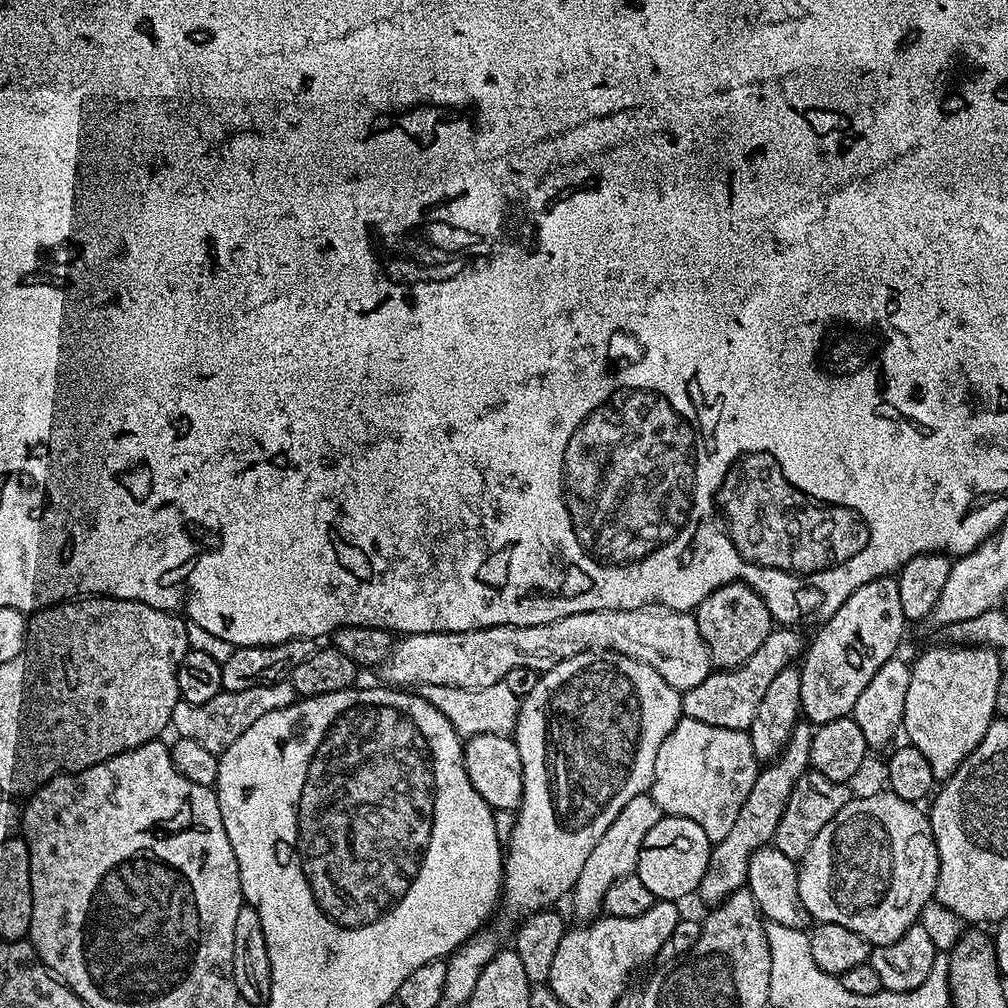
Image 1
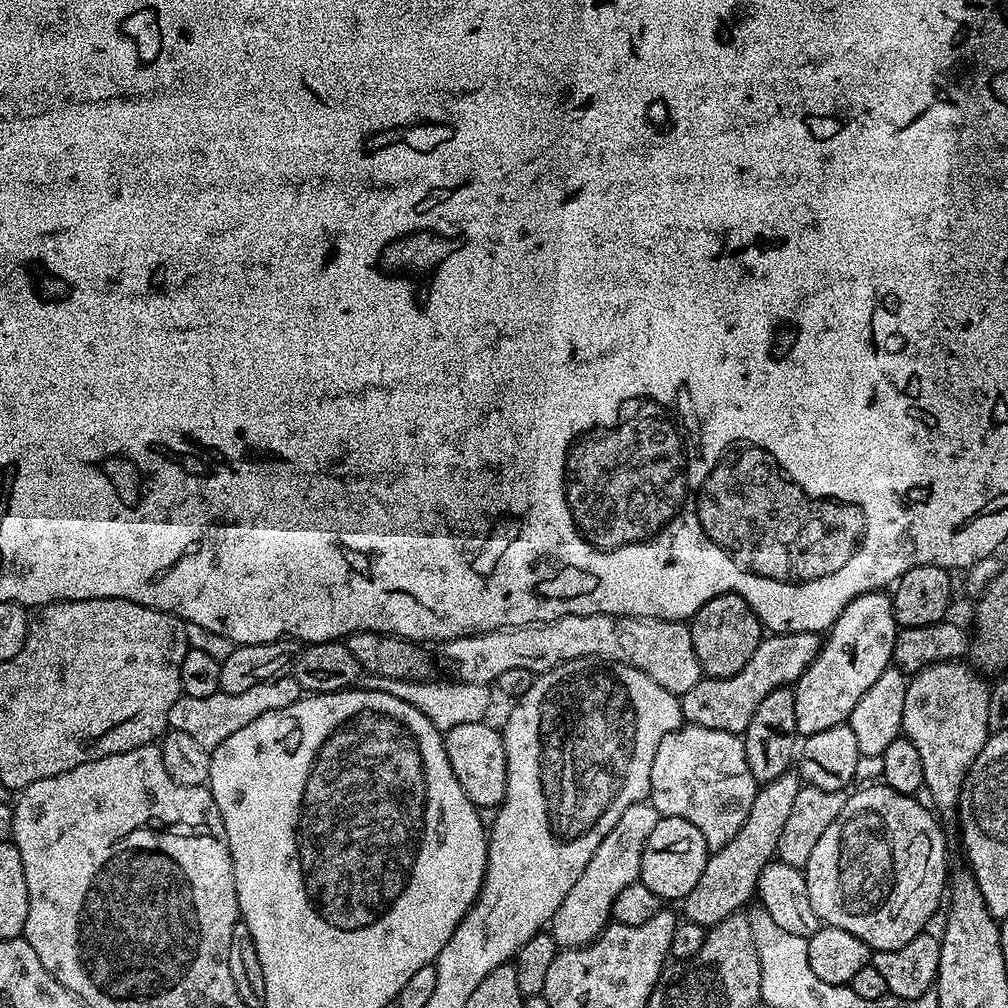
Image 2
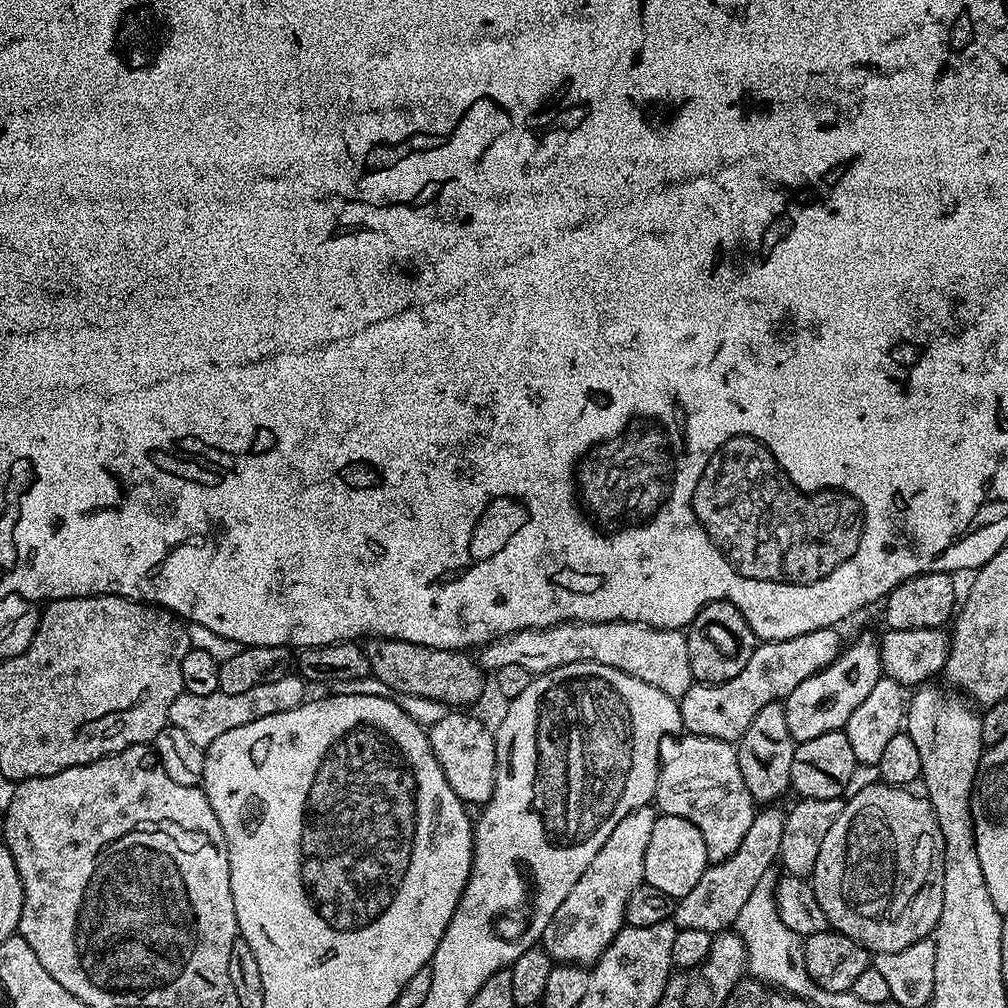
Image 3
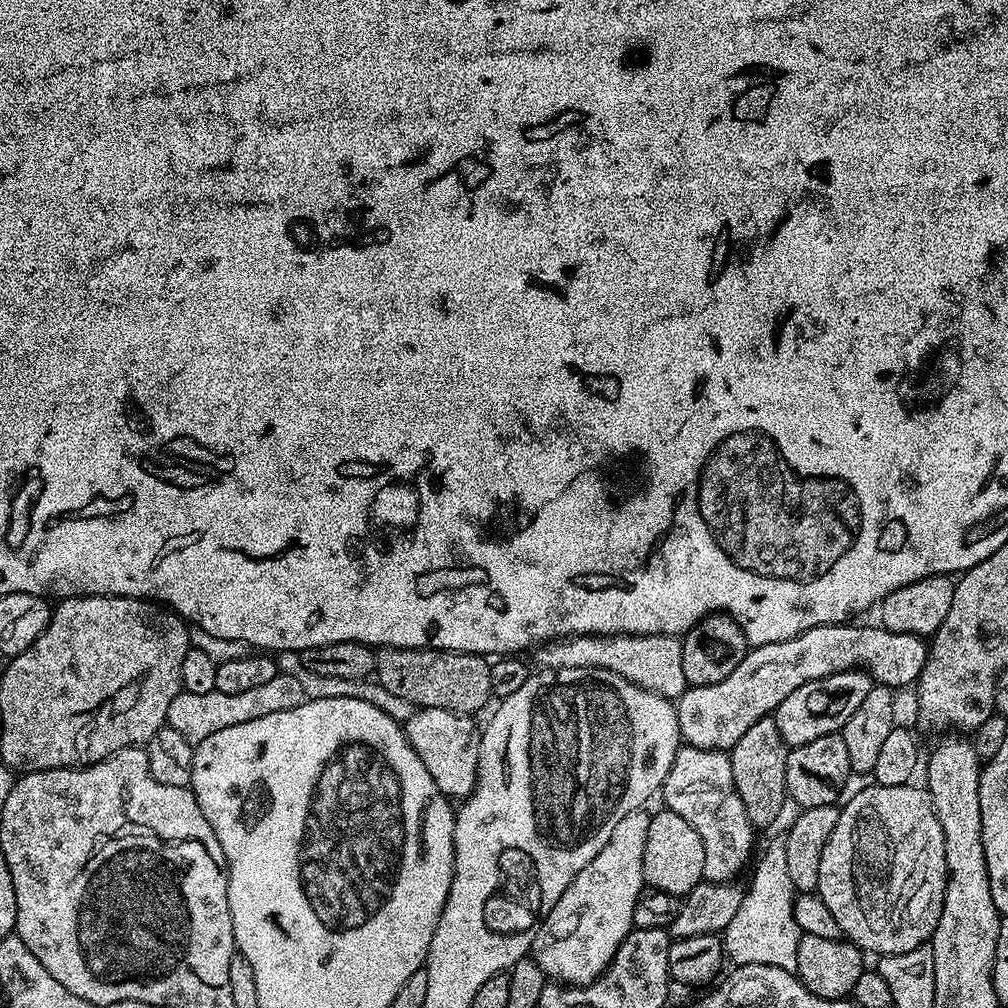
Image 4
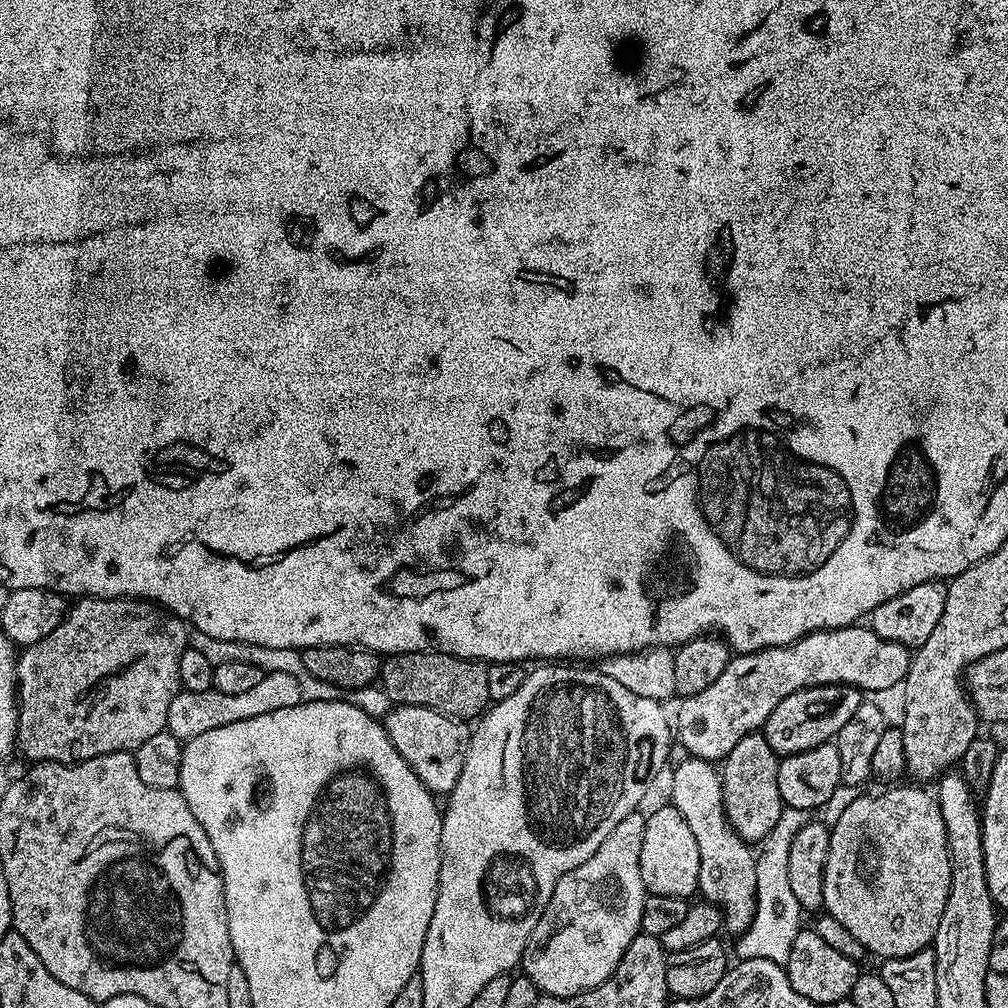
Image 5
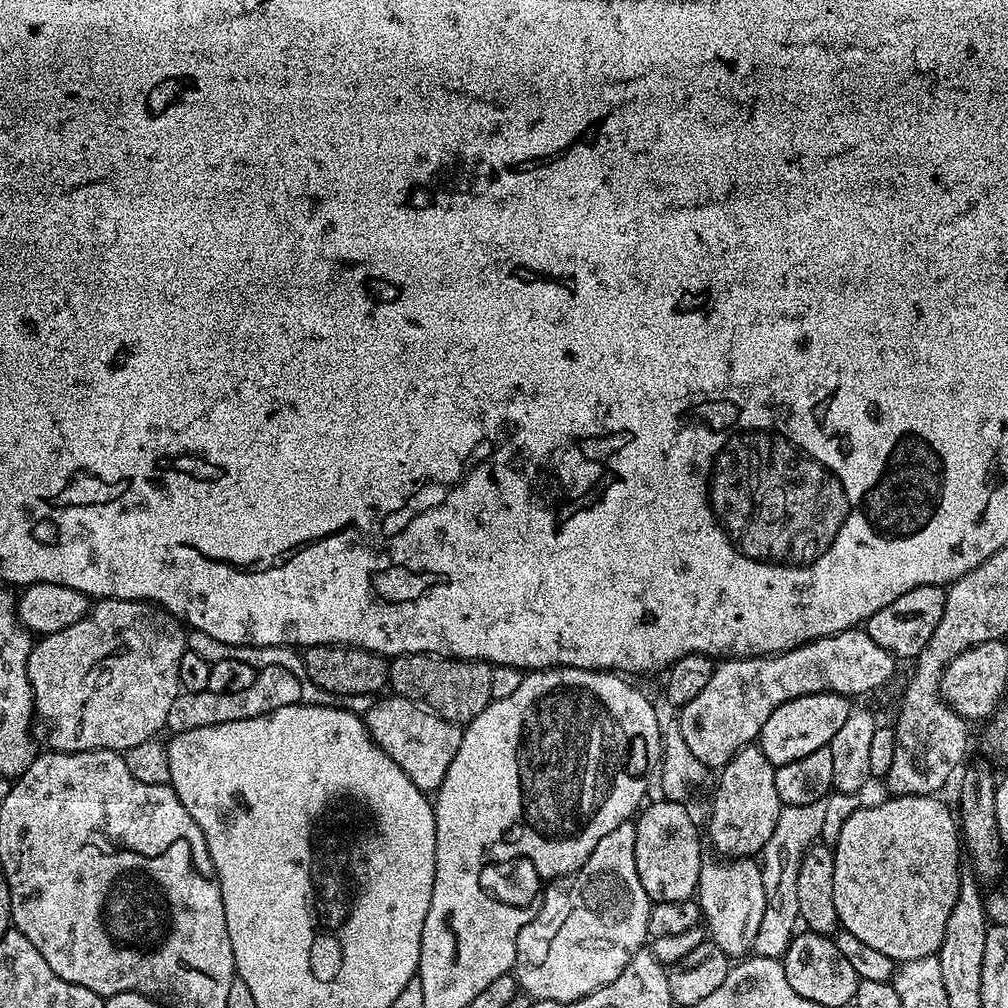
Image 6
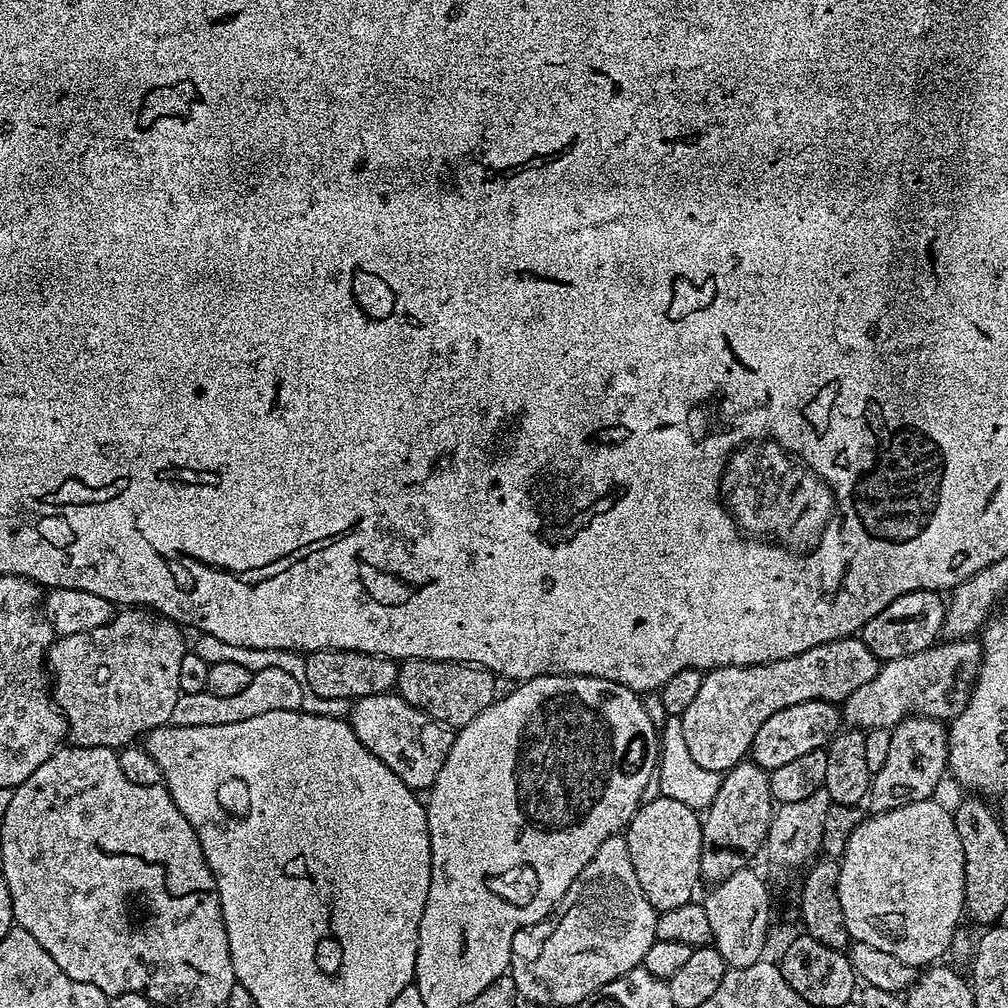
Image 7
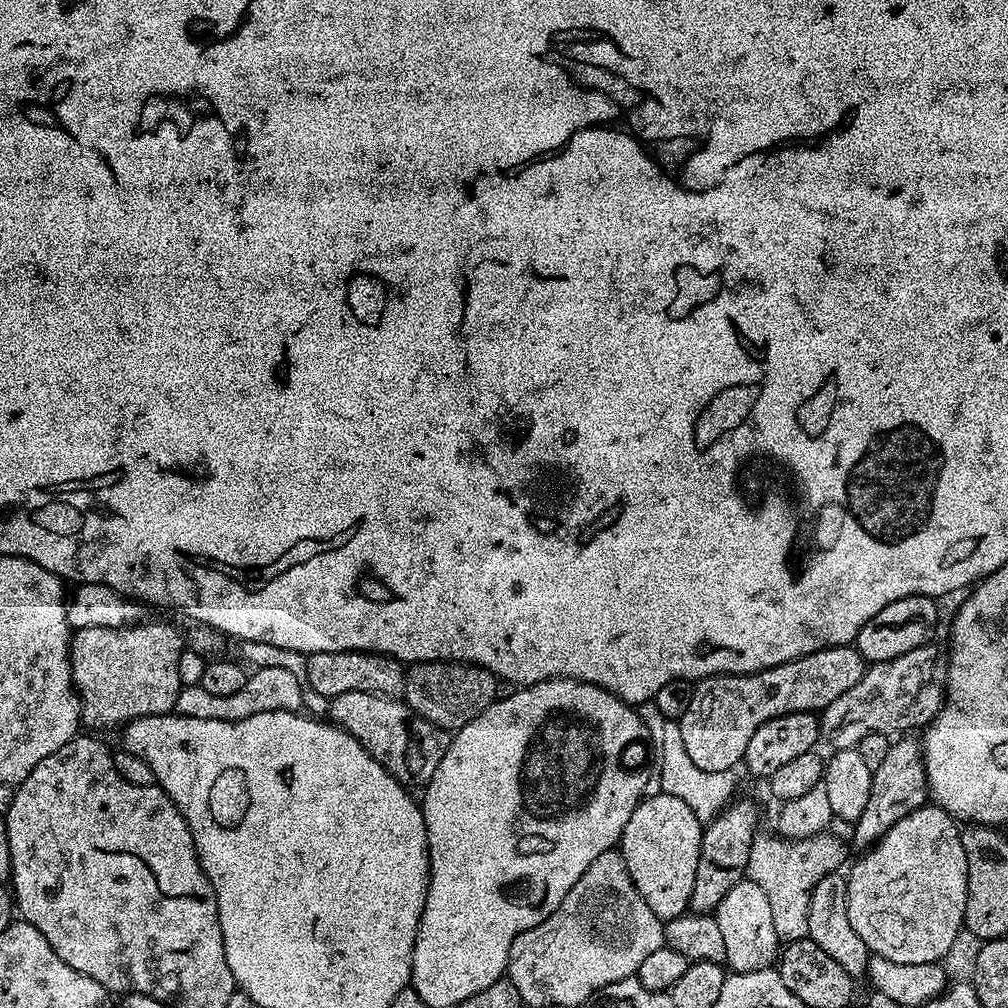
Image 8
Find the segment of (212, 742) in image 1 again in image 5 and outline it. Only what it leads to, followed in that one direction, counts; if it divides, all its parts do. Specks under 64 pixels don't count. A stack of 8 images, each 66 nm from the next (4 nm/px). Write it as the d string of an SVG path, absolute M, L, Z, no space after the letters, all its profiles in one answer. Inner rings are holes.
M265 672L262 682L242 694L222 694L215 688L205 692L180 693L166 710L167 731L182 742L206 734L206 730L218 730L218 726L230 726L230 722L242 722L246 718L258 718L258 714L270 714L270 710L286 710L302 703L302 688L291 674Z

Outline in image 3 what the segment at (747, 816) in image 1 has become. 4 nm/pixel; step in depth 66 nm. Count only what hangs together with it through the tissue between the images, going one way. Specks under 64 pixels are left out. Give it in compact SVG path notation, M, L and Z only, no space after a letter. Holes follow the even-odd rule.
M764 806L757 811L754 822L750 822L750 830L746 830L746 838L742 838L742 846L730 854L730 858L709 863L708 869L698 878L694 890L690 894L679 897L674 908L674 923L677 929L706 930L719 934L731 929L736 923L742 905L750 898L754 886L762 880L762 874L768 872L779 857L779 846L782 841L782 830L785 809L780 806Z

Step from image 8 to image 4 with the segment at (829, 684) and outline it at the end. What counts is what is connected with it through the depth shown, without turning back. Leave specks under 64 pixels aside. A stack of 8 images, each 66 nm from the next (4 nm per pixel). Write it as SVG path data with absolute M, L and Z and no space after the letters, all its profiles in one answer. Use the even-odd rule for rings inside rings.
M845 622L842 624L820 624L817 628L806 630L802 634L798 634L789 640L782 642L774 642L773 644L757 644L744 657L742 662L738 662L738 667L729 674L727 678L722 678L722 682L714 682L714 686L698 686L697 688L685 688L680 699L675 701L676 717L678 718L678 726L680 727L680 735L685 745L701 748L702 750L718 750L719 752L730 750L738 742L738 738L742 738L742 734L746 734L746 730L750 730L750 726L754 726L754 722L758 722L763 716L772 716L776 711L776 707L781 704L790 694L794 694L794 690L798 690L798 686L806 686L806 682L814 682L818 678L826 678L830 674L838 674L839 672L851 672L853 670L863 670L872 677L877 685L884 685L891 690L898 690L907 686L915 685L920 679L922 666L926 666L926 658L928 657L929 641L923 636L915 636L914 634L898 634L886 630L882 626L876 628L855 628L855 623Z

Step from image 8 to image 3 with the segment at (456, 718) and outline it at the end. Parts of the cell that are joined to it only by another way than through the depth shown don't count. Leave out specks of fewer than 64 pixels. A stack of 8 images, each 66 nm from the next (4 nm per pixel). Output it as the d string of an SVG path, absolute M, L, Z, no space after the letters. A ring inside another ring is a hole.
M372 638L363 645L370 662L370 674L386 682L398 694L415 694L417 698L434 698L445 706L468 706L484 692L485 669L467 651L455 648L427 648L405 640Z

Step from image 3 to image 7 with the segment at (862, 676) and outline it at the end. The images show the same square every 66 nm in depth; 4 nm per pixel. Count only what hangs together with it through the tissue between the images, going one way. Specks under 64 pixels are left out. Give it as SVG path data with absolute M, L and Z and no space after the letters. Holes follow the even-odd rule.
M831 699L798 702L798 706L786 706L786 710L778 710L771 718L766 718L754 734L750 759L762 769L781 768L795 760L803 760L811 752L819 752L842 728L842 712L832 705Z

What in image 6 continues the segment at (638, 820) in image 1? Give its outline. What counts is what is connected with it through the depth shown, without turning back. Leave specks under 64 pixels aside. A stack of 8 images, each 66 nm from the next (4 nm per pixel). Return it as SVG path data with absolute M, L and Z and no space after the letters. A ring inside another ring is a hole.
M629 822L622 826L614 826L614 830L610 830L610 834L606 834L606 838L602 838L602 842L598 842L598 846L594 846L590 858L586 858L586 862L578 871L572 873L571 876L561 876L559 880L549 883L543 889L538 914L529 924L522 926L516 943L514 975L519 991L523 995L532 997L533 1001L574 1002L578 998L594 994L594 990L598 990L602 986L610 986L610 982L614 982L614 978L618 978L618 974L622 974L622 970L626 970L626 962L630 962L630 958L634 958L634 954L641 952L645 945L649 943L648 923L650 922L650 910L652 909L653 901L648 899L646 890L642 890L642 878L638 878L638 866L634 863L635 837L635 823Z

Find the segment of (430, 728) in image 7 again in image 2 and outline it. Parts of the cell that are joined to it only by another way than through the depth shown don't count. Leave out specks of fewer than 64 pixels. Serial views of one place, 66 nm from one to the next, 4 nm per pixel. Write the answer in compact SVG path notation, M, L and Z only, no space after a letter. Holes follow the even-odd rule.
M462 722L443 733L444 749L450 758L450 764L462 790L470 802L481 810L495 810L500 807L506 794L506 774L508 773L508 755L504 749L504 738L488 722Z

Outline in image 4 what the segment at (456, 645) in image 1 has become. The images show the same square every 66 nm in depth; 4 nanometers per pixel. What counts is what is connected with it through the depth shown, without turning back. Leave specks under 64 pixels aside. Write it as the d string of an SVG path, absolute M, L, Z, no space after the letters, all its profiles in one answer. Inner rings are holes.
M561 636L535 649L539 667L544 670L558 668L601 668L610 670L626 682L658 694L663 700L677 701L688 687L682 671L682 646L674 636Z

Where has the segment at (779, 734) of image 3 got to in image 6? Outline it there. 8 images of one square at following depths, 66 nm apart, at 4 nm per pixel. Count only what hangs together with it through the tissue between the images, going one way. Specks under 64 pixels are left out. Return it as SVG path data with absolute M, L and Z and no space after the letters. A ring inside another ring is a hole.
M758 746L738 750L738 754L719 769L706 836L712 839L721 857L752 858L763 852L766 842L770 842L782 807L778 786L774 786L776 769L777 765L772 764Z

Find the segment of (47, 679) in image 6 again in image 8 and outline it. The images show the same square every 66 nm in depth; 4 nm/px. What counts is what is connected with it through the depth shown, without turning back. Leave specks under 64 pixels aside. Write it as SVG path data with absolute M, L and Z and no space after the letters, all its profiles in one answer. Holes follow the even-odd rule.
M137 623L131 628L86 628L75 637L71 649L72 671L82 701L82 720L92 728L123 725L138 716L166 716L175 709L182 687L178 678L180 636L164 624Z

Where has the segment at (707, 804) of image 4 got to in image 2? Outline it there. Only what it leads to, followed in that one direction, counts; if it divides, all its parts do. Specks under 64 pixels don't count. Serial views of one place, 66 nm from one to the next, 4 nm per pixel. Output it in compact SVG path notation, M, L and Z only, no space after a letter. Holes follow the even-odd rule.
M697 724L675 728L662 738L662 742L658 742L658 750L650 766L650 786L650 803L661 810L674 810L675 815L690 822L690 826L698 826L702 838L706 838L709 853L722 850L722 846L742 830L742 822L746 822L746 814L750 814L754 806L758 787L754 774L750 774L750 762L746 762L743 739L734 732L710 730Z

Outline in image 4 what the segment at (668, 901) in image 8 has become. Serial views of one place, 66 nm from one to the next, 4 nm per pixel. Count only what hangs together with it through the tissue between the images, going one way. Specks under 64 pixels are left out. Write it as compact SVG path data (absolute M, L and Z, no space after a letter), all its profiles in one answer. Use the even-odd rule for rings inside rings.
M660 810L660 813L655 813L650 822L650 834L646 834L645 885L649 889L669 892L683 898L694 885L703 880L702 838L698 838L698 830L694 830L694 826L686 822L686 818L678 818L678 814L670 810Z

